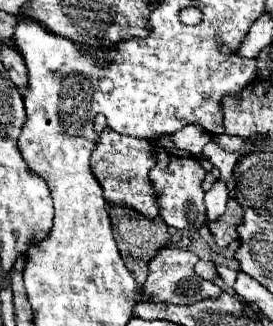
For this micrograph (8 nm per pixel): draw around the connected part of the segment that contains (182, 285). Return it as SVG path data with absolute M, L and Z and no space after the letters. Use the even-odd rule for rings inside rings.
M160 250L160 254L156 254L156 258L152 258L152 262L148 262L150 272L148 272L148 278L142 286L142 292L150 294L152 302L168 302L168 304L196 304L202 298L220 296L222 294L220 286L196 276L196 272L194 272L196 262L198 262L198 258L192 252Z

